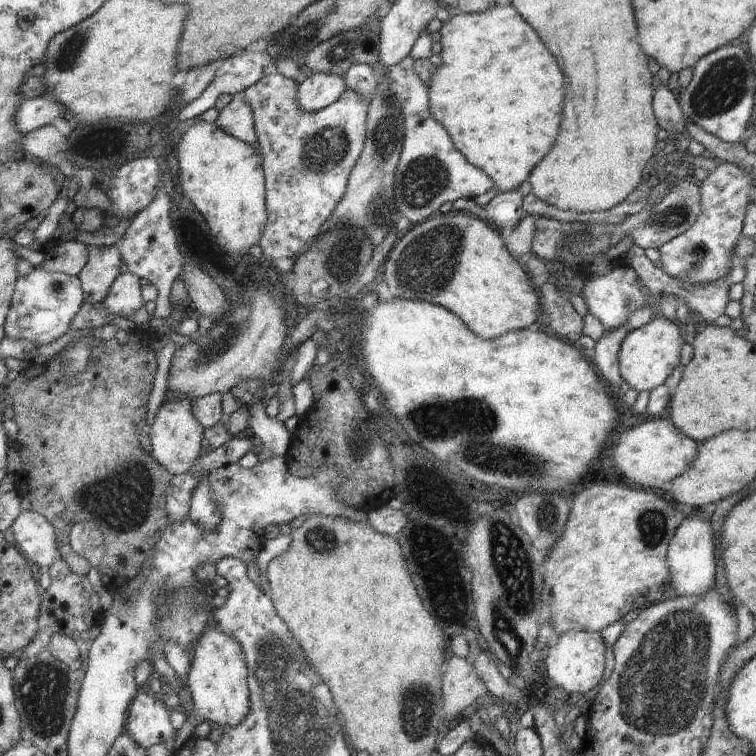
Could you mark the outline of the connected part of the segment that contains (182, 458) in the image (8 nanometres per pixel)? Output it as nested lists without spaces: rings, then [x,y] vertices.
[[[166,396],[158,410],[154,424],[145,429],[150,437],[151,455],[160,466],[165,467],[172,477],[190,471],[190,467],[199,457],[202,446],[204,428],[194,418],[191,402],[191,400],[182,398],[178,401],[170,401]]]

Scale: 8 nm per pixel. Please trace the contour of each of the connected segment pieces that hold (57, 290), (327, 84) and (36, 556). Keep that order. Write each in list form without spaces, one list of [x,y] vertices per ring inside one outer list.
[[[32,267],[27,276],[18,274],[11,305],[4,323],[4,336],[22,339],[33,345],[52,344],[69,330],[83,304],[84,293],[79,277],[53,273],[44,267]]]
[[[312,73],[297,87],[297,105],[302,112],[309,113],[336,102],[347,89],[343,77],[334,73]]]
[[[22,511],[11,526],[17,548],[37,571],[48,570],[61,555],[53,526],[37,512]]]

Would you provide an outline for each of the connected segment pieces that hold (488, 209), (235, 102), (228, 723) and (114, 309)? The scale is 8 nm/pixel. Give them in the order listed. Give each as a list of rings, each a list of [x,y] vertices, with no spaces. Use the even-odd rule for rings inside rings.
[[[520,190],[498,192],[484,206],[485,218],[497,226],[499,231],[509,231],[527,215],[522,203],[523,195]]]
[[[241,93],[233,95],[232,102],[219,112],[214,123],[226,134],[249,145],[257,140],[252,108],[244,102]]]
[[[210,621],[205,633],[192,648],[191,667],[186,682],[191,692],[193,709],[177,731],[173,754],[194,735],[195,727],[204,721],[213,726],[237,727],[245,719],[250,712],[247,678],[248,669],[242,647],[232,637],[216,629]]]
[[[132,273],[119,274],[112,283],[102,304],[108,314],[116,314],[132,319],[137,310],[145,303],[141,297],[138,277]]]

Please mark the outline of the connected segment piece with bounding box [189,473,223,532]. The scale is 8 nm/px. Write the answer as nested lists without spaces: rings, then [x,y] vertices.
[[[209,473],[201,477],[200,484],[193,490],[189,512],[189,518],[204,532],[214,530],[223,521],[211,500],[208,476]]]

